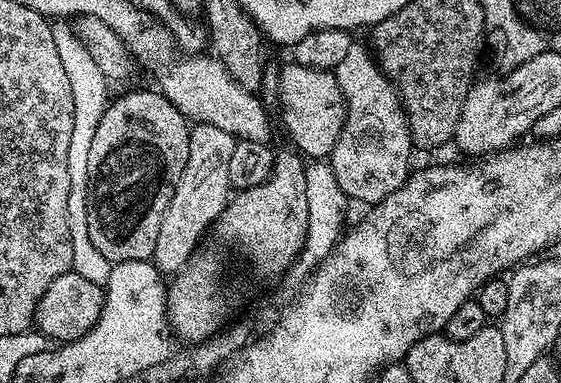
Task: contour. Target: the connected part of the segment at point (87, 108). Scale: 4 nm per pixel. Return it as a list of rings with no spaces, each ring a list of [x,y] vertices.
[[[60,22],[52,29],[54,46],[58,46],[58,55],[62,57],[62,67],[70,77],[70,94],[74,94],[74,131],[70,133],[70,151],[66,153],[66,174],[70,174],[70,198],[68,199],[68,221],[70,222],[70,238],[74,246],[72,271],[82,274],[90,282],[104,286],[110,278],[113,265],[90,242],[88,229],[88,163],[90,162],[90,145],[94,143],[94,130],[98,130],[98,122],[102,122],[102,114],[108,108],[110,81],[104,71],[94,62],[90,50],[78,39],[67,23]]]

